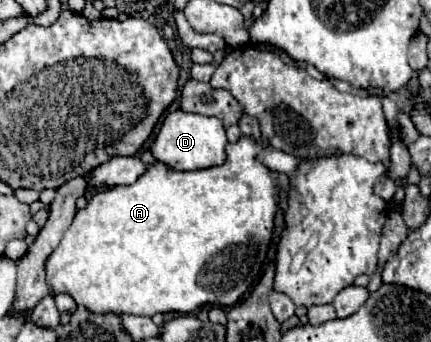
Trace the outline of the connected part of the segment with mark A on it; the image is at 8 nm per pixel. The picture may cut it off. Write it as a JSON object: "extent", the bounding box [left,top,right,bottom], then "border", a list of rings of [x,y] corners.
{"extent":[47,136,279,316],"border":[[[241,136],[239,142],[227,144],[225,154],[227,160],[221,166],[211,166],[203,170],[193,170],[193,172],[177,172],[177,170],[167,170],[165,164],[157,162],[145,170],[137,178],[135,184],[129,186],[115,186],[107,190],[97,190],[87,206],[83,210],[77,210],[73,224],[61,238],[57,250],[49,256],[47,260],[47,282],[51,294],[65,292],[73,296],[77,304],[83,304],[91,312],[115,312],[115,314],[139,314],[139,316],[153,316],[157,312],[197,312],[203,306],[233,306],[241,300],[243,294],[247,294],[261,278],[261,272],[267,264],[269,250],[271,250],[271,240],[275,232],[275,216],[279,208],[279,188],[275,184],[275,178],[271,176],[271,170],[259,162],[259,154],[265,150],[265,142],[253,140],[249,136]]]}

